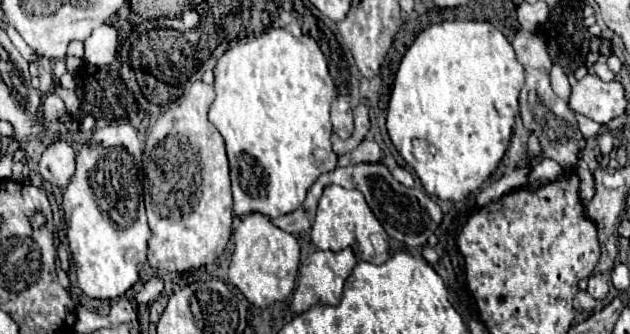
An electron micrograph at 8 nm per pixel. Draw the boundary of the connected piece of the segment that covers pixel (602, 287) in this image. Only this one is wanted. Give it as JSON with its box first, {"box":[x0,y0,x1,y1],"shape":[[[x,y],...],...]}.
{"box":[588,273,610,299],"shape":[[[596,273],[588,279],[588,293],[594,297],[594,299],[604,299],[608,295],[608,289],[610,289],[610,277],[608,273]]]}

